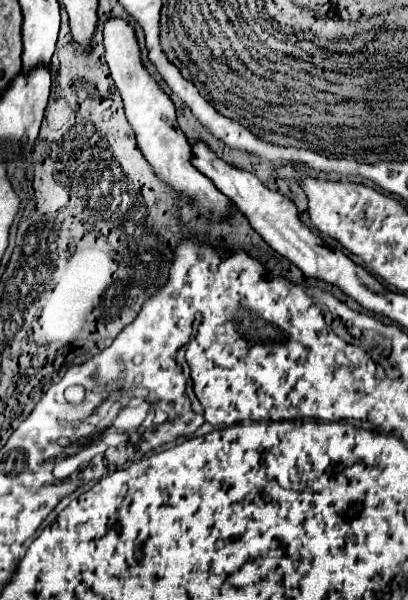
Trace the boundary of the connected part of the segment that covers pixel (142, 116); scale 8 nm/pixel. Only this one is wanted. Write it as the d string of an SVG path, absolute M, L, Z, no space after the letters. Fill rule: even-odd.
M110 17L104 23L102 35L104 35L104 51L106 51L106 63L110 67L110 75L124 99L124 111L126 111L128 123L136 133L138 147L144 153L146 161L152 165L152 169L164 183L170 183L170 187L174 187L182 195L188 195L194 201L194 205L204 207L206 211L212 211L216 219L228 215L228 211L234 209L232 201L220 195L220 191L216 191L212 181L204 177L200 171L196 171L196 167L190 163L192 147L176 123L174 103L160 89L154 77L146 71L140 59L140 47L136 41L134 27L120 17Z

